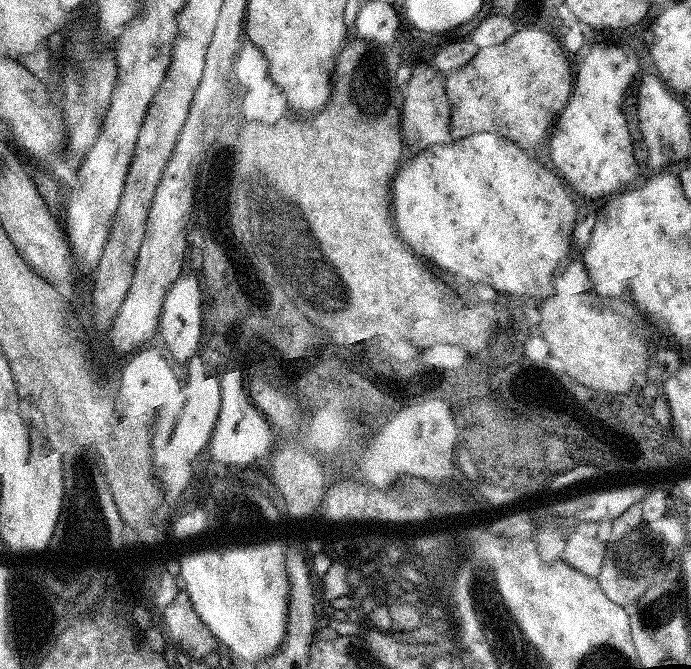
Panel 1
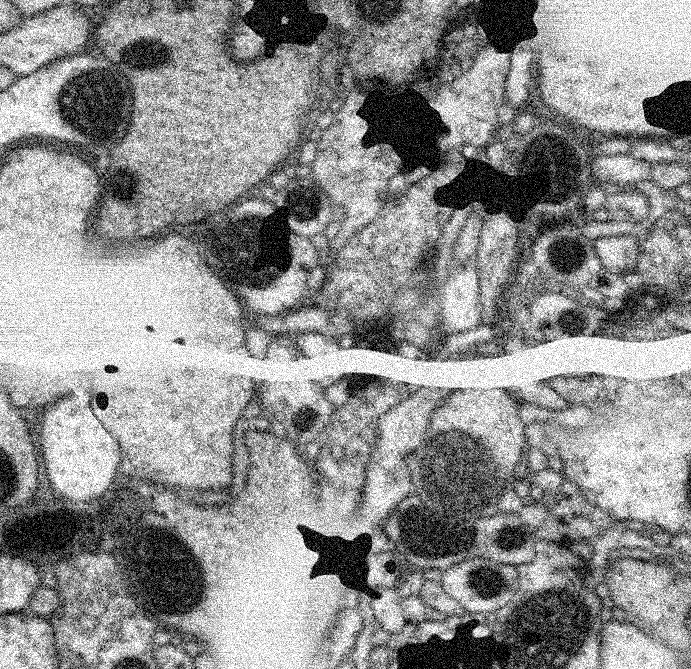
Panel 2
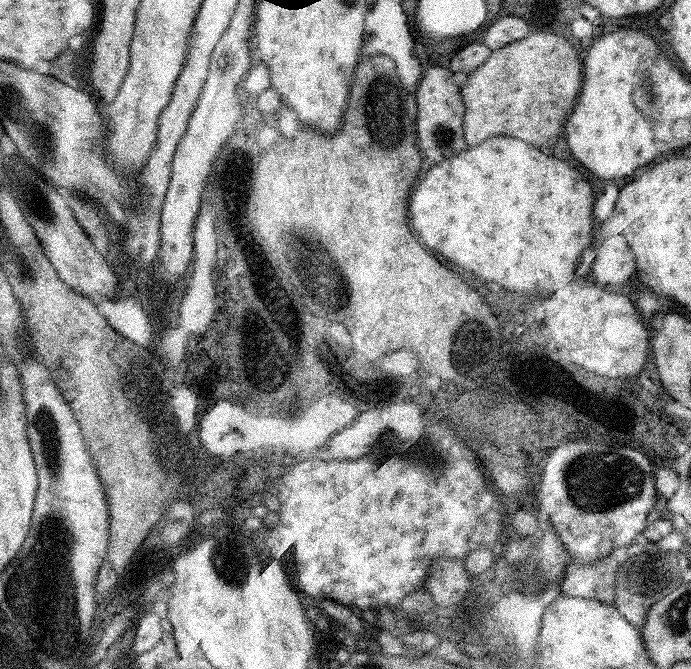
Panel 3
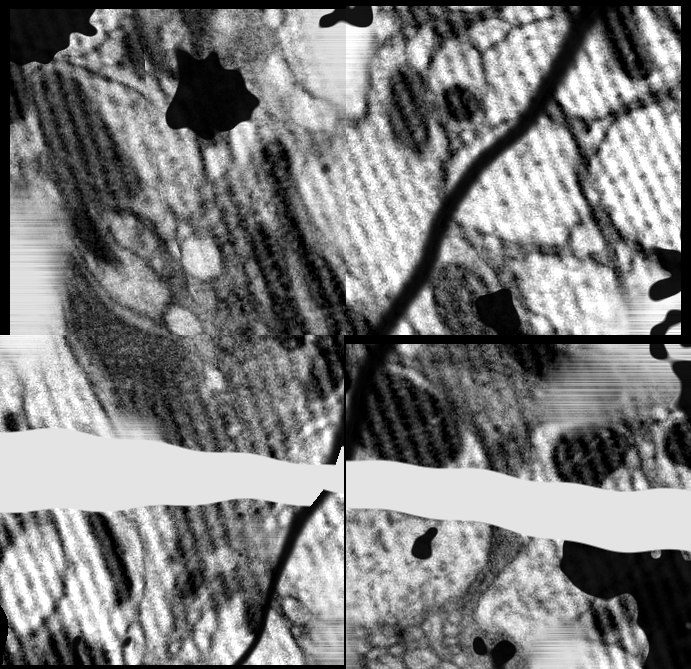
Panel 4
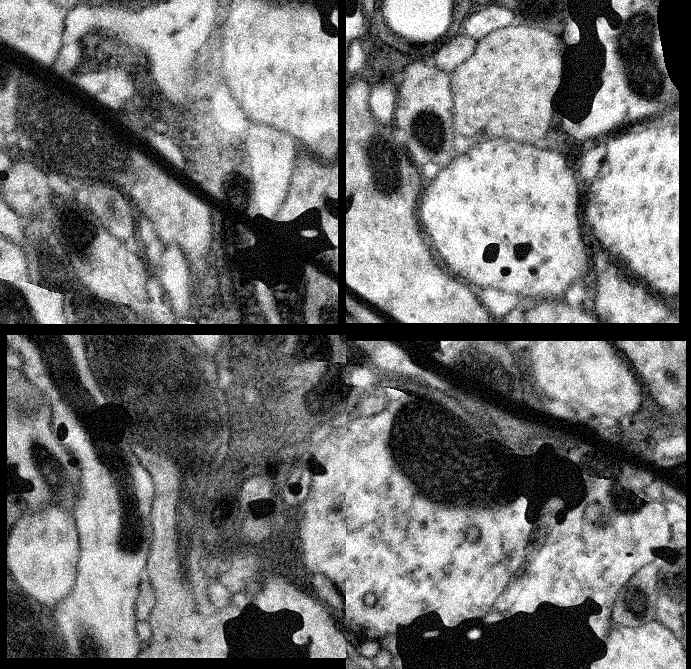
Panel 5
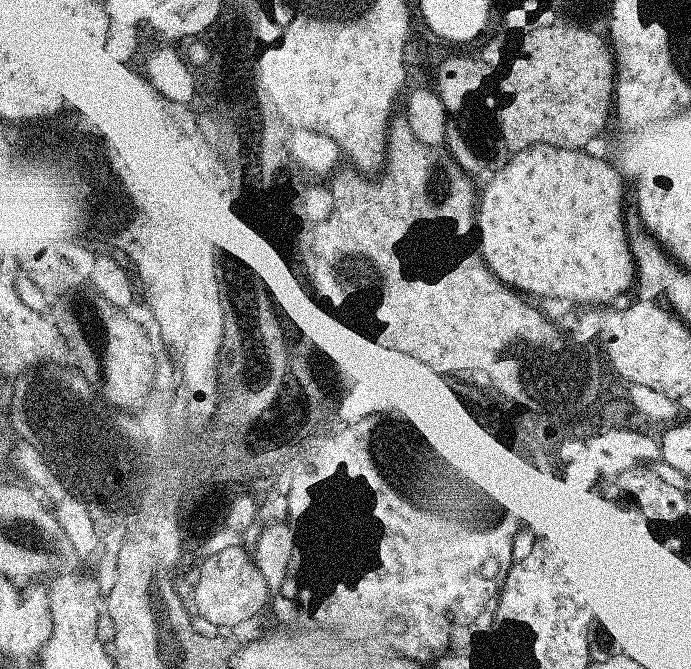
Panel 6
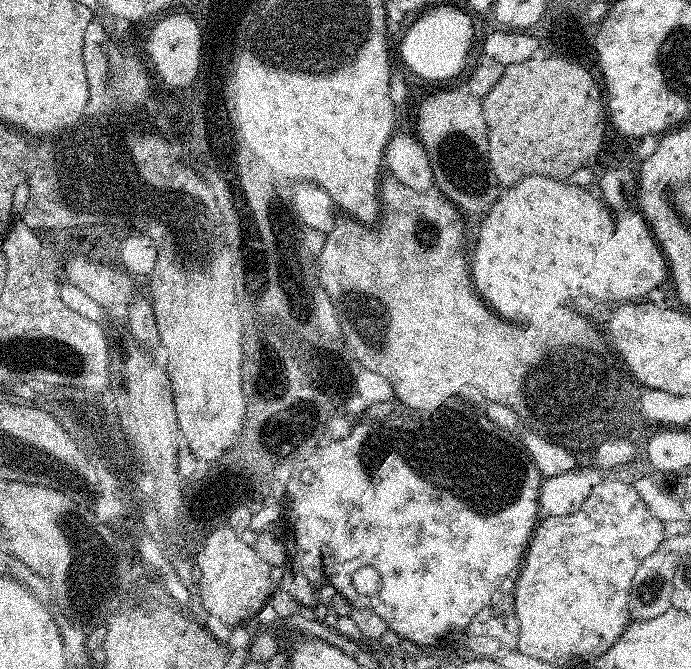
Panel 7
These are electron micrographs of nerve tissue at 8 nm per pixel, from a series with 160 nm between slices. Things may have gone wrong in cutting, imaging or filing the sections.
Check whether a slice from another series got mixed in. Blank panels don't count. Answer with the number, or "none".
2

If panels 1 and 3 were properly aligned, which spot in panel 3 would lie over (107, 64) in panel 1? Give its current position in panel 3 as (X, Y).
(115, 62)

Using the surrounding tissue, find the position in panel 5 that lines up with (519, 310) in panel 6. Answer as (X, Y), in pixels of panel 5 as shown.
(480, 316)

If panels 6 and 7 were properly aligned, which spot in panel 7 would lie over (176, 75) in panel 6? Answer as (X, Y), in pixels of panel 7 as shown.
(155, 106)

